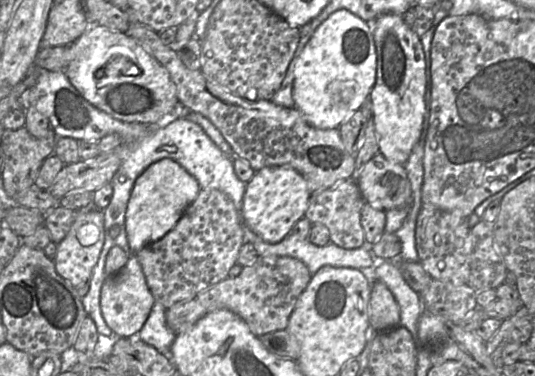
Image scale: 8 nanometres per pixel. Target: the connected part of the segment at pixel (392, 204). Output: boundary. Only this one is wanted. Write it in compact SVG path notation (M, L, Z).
M378 152L364 165L360 171L356 171L356 173L358 188L362 194L362 197L365 202L370 204L373 208L387 211L406 206L410 203L411 210L412 188L403 165L387 160L381 153Z

